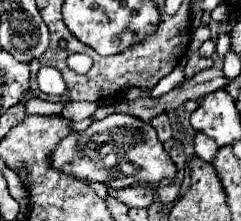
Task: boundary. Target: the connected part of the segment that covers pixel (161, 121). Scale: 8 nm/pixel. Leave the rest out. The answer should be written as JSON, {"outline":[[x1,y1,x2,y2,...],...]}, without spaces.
{"outline":[[160,113,160,115,158,115,156,119,152,119,150,123,156,127,156,131,158,131,158,135,160,135,160,141,166,141,166,139,172,137,172,127,170,127,170,117,168,117,168,113]]}

